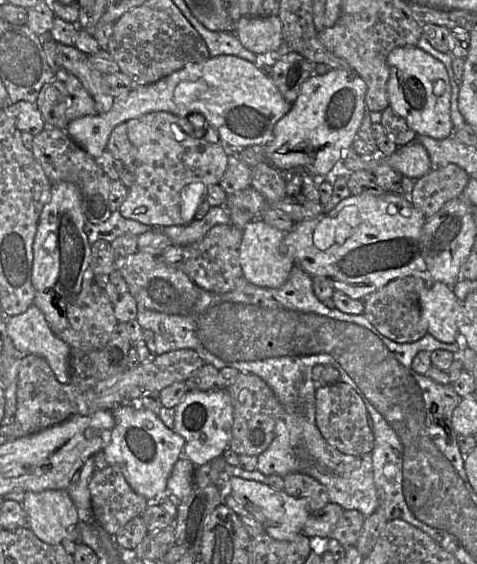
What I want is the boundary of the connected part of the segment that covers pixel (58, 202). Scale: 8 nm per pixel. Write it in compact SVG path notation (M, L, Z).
M70 182L53 183L50 200L41 212L34 239L32 283L35 288L34 304L42 311L56 336L69 327L67 309L75 301L82 288L84 274L91 270L91 244L84 230L85 222L82 196L78 186Z

